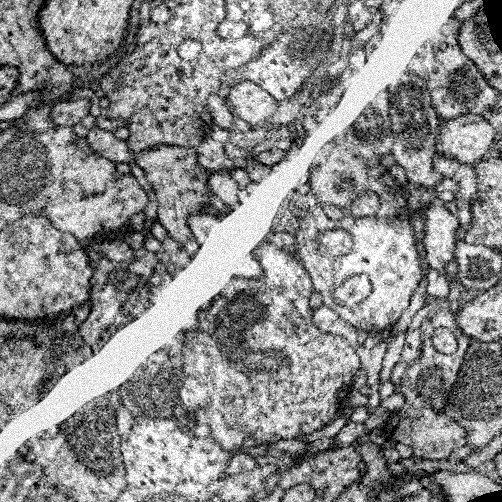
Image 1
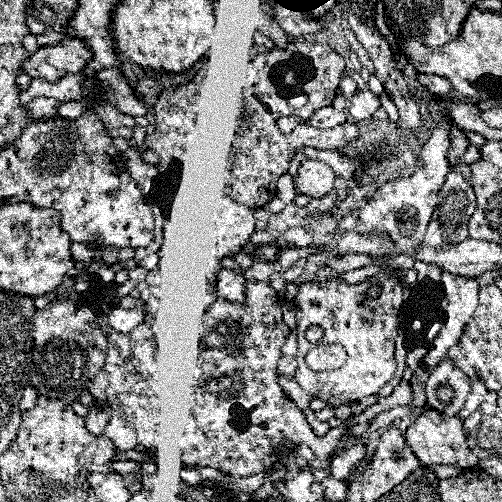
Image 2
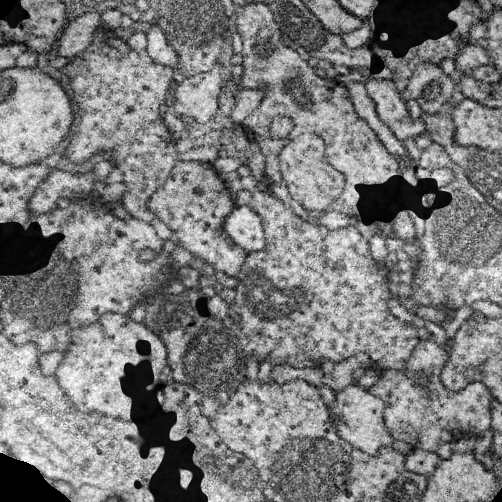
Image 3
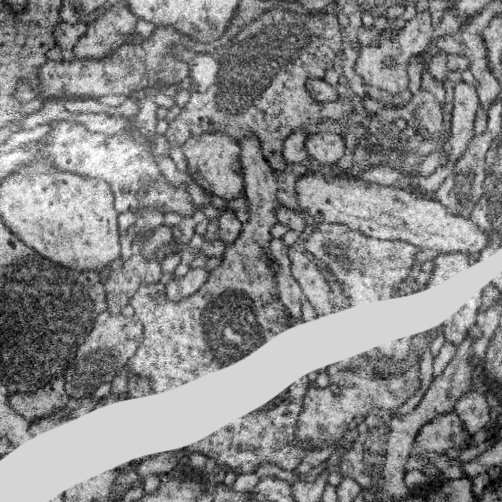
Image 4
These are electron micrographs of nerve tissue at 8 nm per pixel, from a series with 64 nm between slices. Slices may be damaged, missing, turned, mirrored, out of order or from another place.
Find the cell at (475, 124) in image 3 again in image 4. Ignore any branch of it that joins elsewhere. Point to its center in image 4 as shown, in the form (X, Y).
(437, 438)

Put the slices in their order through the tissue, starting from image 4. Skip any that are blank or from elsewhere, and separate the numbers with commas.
4, 2, 1, 3

